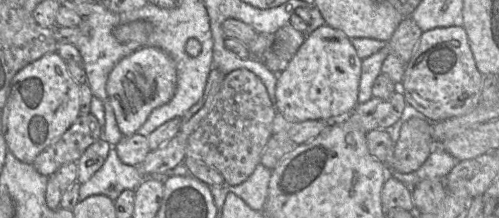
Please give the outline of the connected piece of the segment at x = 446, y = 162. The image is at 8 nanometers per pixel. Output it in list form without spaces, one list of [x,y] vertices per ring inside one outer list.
[[[435,146],[423,165],[414,172],[400,173],[389,168],[390,174],[407,185],[413,187],[425,179],[441,179],[448,175],[457,164],[457,160],[447,151]]]

